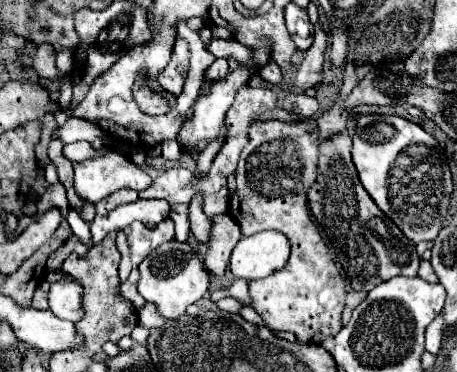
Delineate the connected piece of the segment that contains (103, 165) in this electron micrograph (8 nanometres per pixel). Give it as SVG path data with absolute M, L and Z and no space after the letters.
M106 147L104 155L74 165L74 189L90 203L102 201L122 187L144 189L150 183L152 179L148 173L110 147Z

